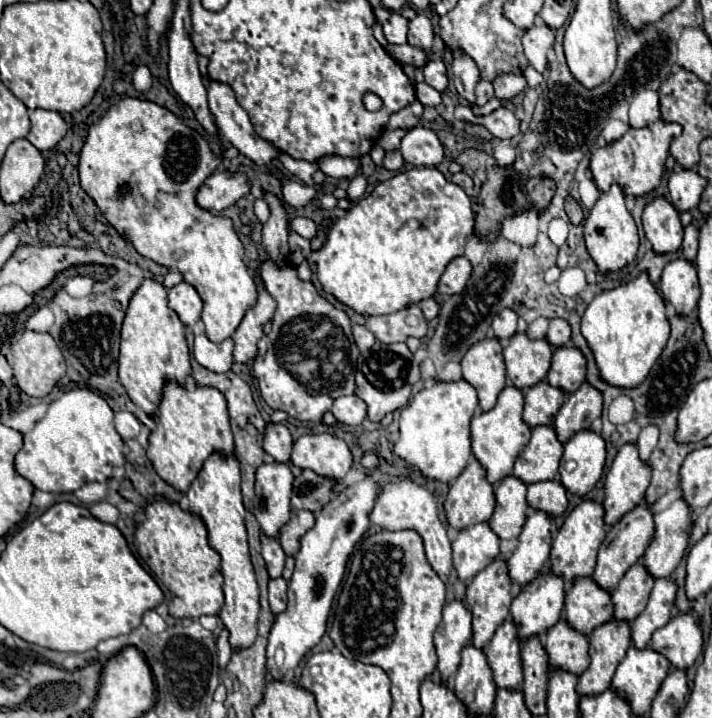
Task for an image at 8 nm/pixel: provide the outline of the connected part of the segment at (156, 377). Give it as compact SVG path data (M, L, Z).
M144 278L140 288L134 292L124 322L122 322L122 340L120 341L120 382L132 402L142 408L146 414L152 414L158 408L160 392L166 378L184 382L190 368L190 354L184 336L184 324L168 306L168 288L154 280Z

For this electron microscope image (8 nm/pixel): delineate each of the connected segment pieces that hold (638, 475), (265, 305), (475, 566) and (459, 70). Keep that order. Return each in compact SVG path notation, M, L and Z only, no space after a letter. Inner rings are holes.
M628 442L618 450L618 456L606 474L606 524L614 524L624 512L630 512L640 504L650 484L650 474L652 468L640 458L634 442Z
M258 282L258 304L246 312L244 320L240 322L238 330L232 336L236 344L234 348L236 364L248 364L256 360L258 340L264 336L262 328L274 316L274 310L276 310L276 302L272 300L272 296L268 296L268 292L264 292L264 286Z
M480 522L468 528L462 528L452 542L454 568L458 578L468 582L476 572L490 564L498 556L500 538L494 534L488 522Z
M456 48L452 54L454 54L454 62L452 62L454 86L464 100L474 104L474 88L480 80L480 70L476 68L476 62L468 54L464 54L460 48Z

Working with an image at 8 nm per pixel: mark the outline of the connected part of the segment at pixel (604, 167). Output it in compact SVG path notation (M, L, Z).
M662 118L644 128L628 128L628 132L620 140L610 142L592 152L590 170L592 170L596 186L600 190L604 190L604 188L610 188L612 182L616 182L622 186L624 194L632 194L632 196L648 194L650 190L654 190L660 184L664 164L668 158L670 140L674 136L678 136L680 132L682 132L680 124L664 122Z

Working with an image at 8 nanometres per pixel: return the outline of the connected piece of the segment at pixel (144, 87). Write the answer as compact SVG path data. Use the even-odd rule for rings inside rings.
M138 65L132 75L133 86L139 92L146 92L152 87L153 78L150 70L145 65Z

